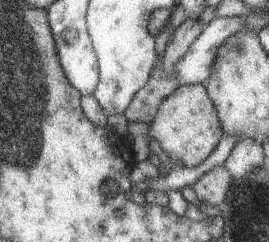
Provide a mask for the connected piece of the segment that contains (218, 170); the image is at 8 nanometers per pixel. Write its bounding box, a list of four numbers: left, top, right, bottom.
[192,165,233,206]

